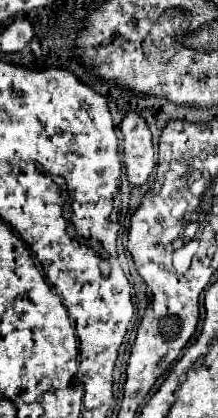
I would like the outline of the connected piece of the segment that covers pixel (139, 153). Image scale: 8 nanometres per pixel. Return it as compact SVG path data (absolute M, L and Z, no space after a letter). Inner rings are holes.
M128 111L124 115L120 129L124 135L124 163L126 163L128 181L136 187L144 185L156 167L152 133L144 117L136 111Z

